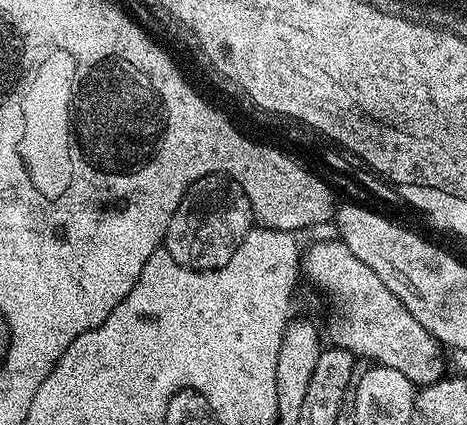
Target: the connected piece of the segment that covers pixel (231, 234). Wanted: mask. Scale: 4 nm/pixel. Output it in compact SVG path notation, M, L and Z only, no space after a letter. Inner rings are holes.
M223 175L203 177L188 186L187 193L178 203L178 207L166 227L163 248L167 249L169 255L180 265L191 269L217 269L230 263L230 255L234 255L234 251L238 251L242 239L253 228L252 204L242 191L240 184L233 181L231 177Z

